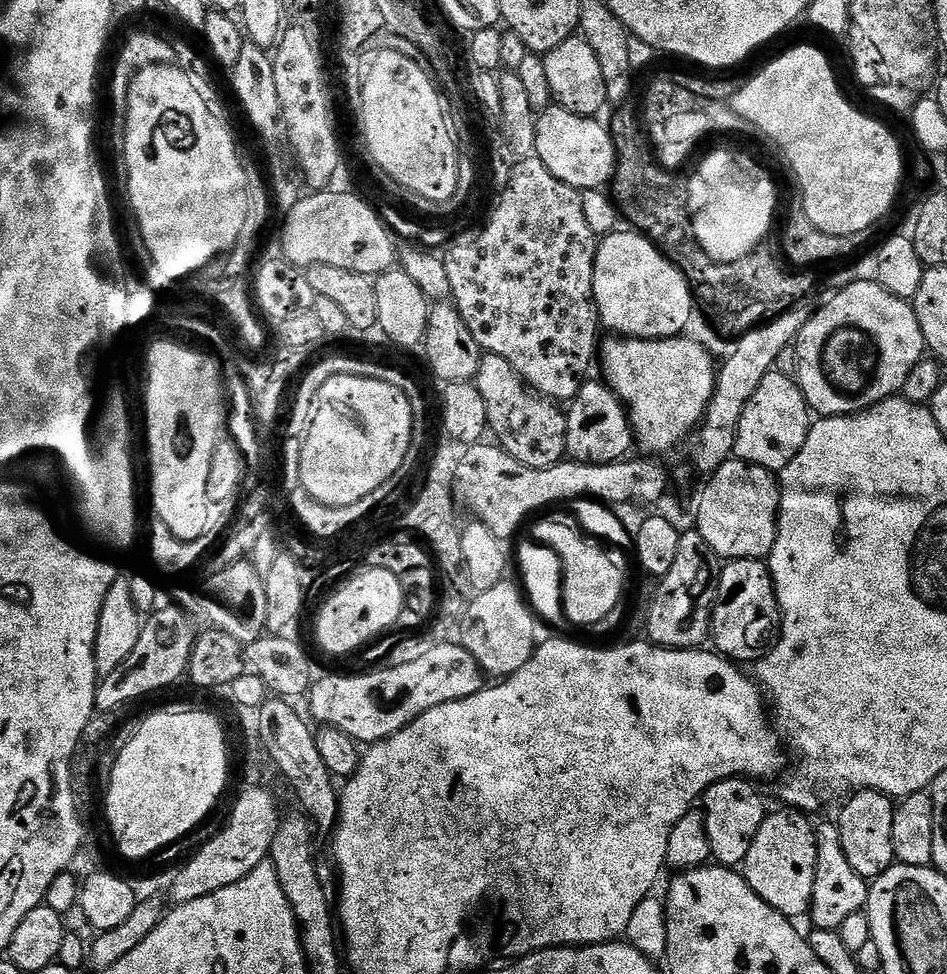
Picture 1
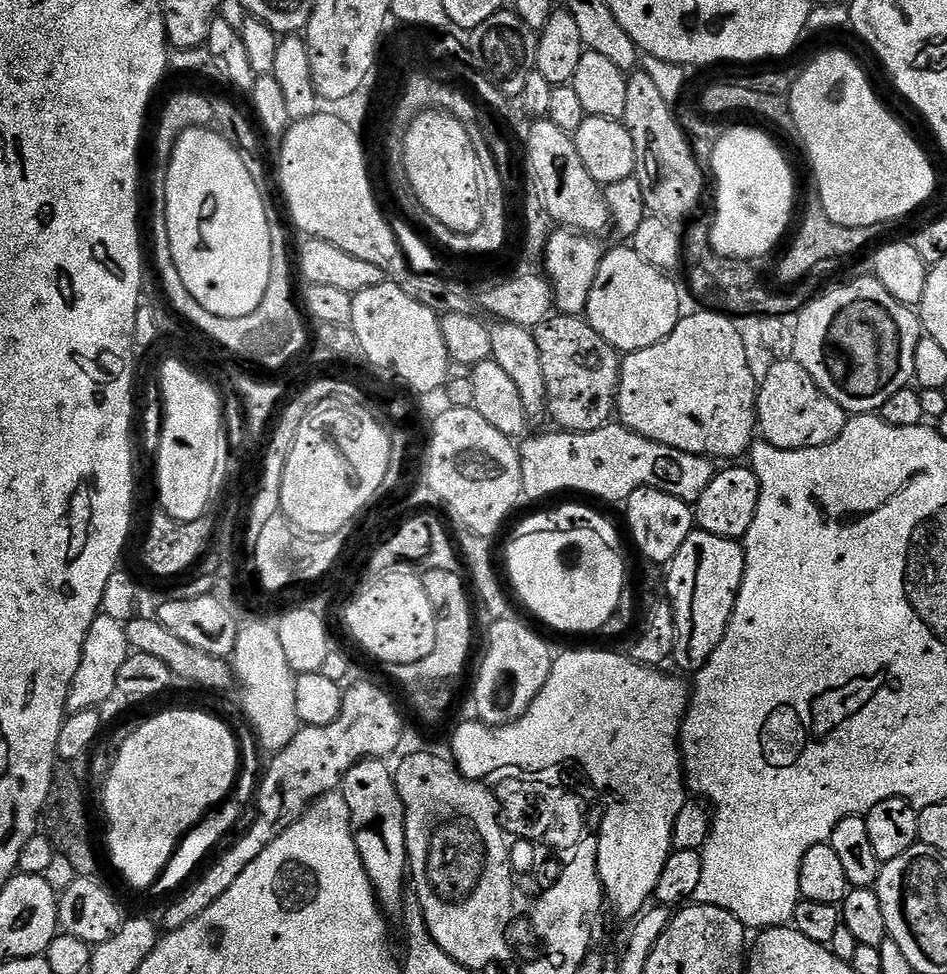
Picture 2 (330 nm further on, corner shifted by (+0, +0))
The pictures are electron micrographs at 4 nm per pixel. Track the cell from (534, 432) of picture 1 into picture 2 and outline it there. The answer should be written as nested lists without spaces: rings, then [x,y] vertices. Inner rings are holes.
[[[553,315],[535,328],[534,335],[546,378],[546,408],[556,419],[555,427],[565,432],[589,432],[609,423],[616,412],[616,392],[620,389],[621,353],[588,325],[583,315]]]

